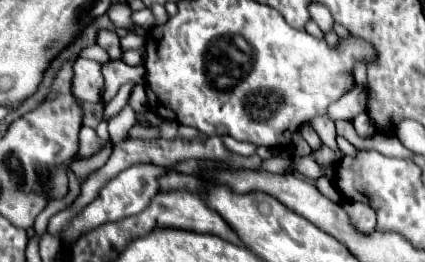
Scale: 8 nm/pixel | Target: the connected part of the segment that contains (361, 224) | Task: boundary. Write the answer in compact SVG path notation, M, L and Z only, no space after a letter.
M344 200L342 208L348 212L348 216L352 218L354 228L360 234L370 234L374 230L374 226L376 226L376 214L374 214L374 210L368 204L354 202L354 200Z

